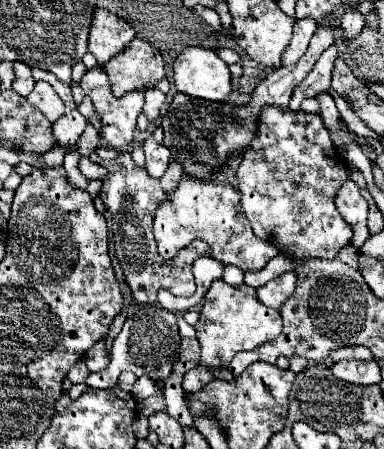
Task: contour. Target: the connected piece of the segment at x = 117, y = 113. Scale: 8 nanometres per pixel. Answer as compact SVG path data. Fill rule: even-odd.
M95 66L95 68L85 70L85 74L83 74L83 78L81 78L79 84L81 84L83 92L93 100L95 112L101 116L99 138L103 140L103 144L107 144L107 148L115 148L119 152L129 150L129 144L131 144L133 134L135 134L135 128L137 128L135 126L137 124L137 116L143 110L143 90L127 92L121 98L115 98L113 92L109 90L109 78L103 74L103 68L101 66Z

